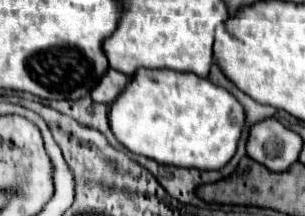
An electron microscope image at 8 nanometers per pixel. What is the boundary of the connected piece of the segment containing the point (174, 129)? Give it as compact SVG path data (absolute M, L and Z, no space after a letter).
M141 69L141 73L133 75L133 81L129 81L129 85L125 85L125 93L121 93L121 97L117 97L117 101L113 101L113 105L109 105L109 127L113 129L113 135L117 137L117 141L127 147L131 153L135 155L145 155L149 159L155 159L157 163L165 163L165 165L177 165L177 167L195 167L195 169L221 169L223 165L227 165L227 161L235 155L237 151L237 143L241 137L245 125L245 113L243 107L239 105L239 101L223 87L211 83L209 79L203 77L193 77L193 73L173 73L171 69Z

